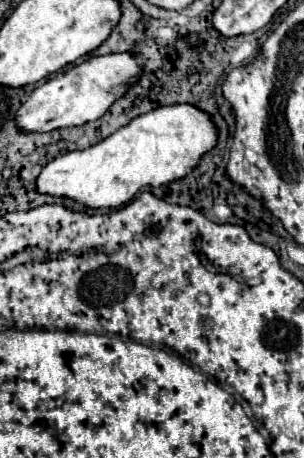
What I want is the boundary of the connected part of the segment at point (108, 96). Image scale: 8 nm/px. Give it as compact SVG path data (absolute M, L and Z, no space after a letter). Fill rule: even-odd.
M126 52L88 58L38 86L16 112L16 126L22 132L52 132L92 122L100 118L120 94L128 92L128 86L138 80L140 72L142 68L136 58Z

